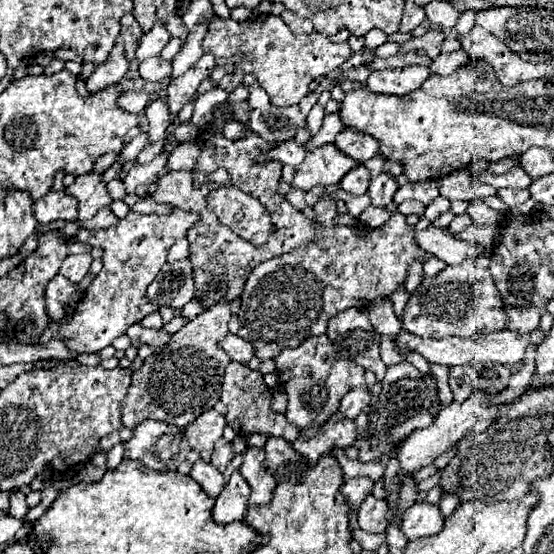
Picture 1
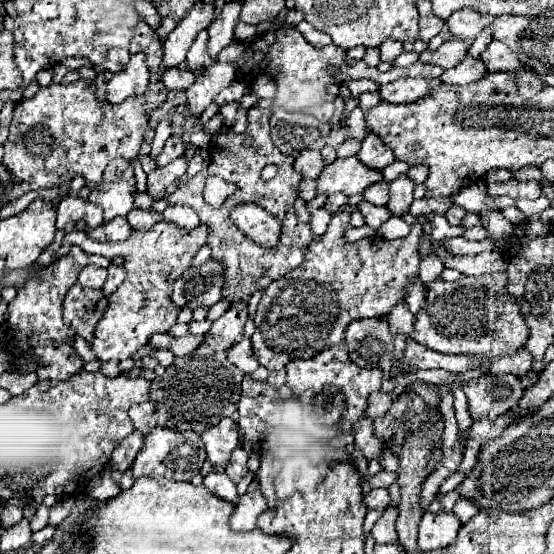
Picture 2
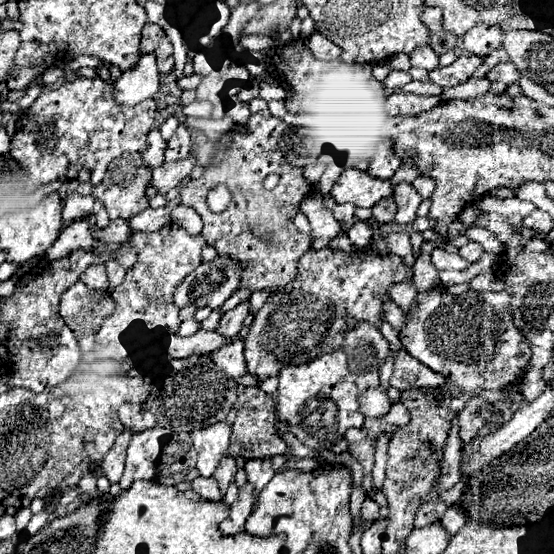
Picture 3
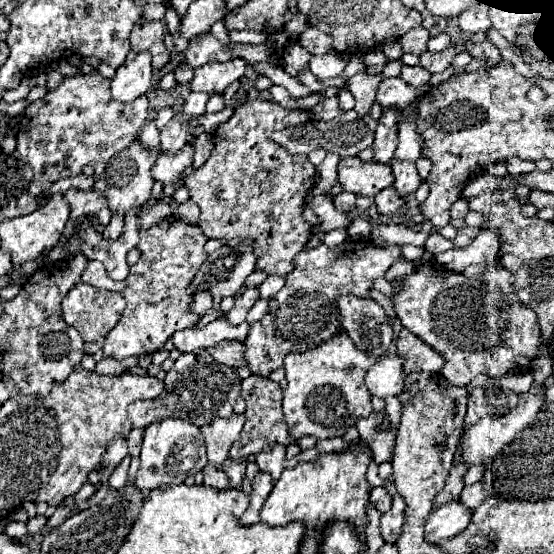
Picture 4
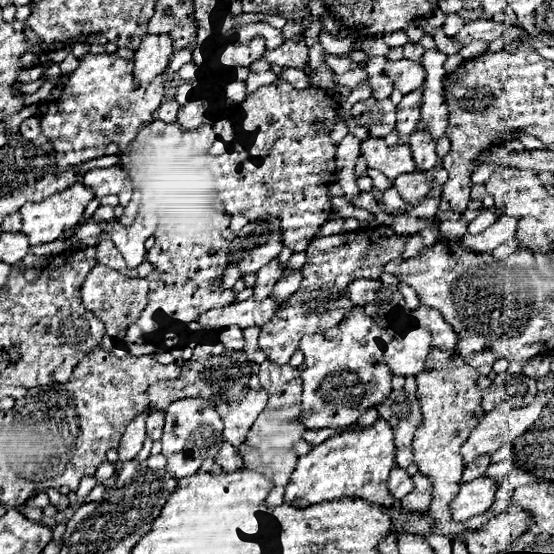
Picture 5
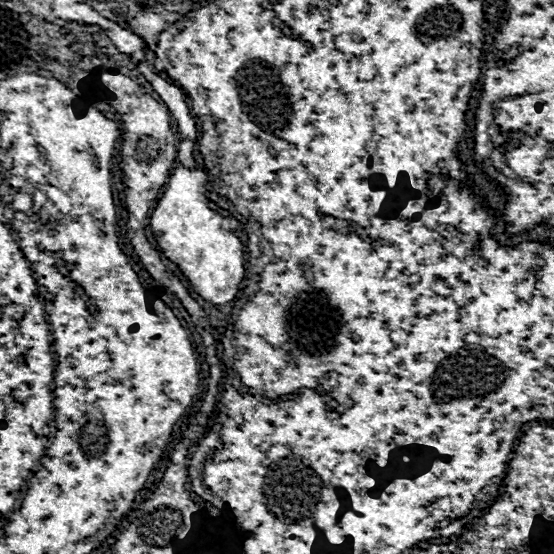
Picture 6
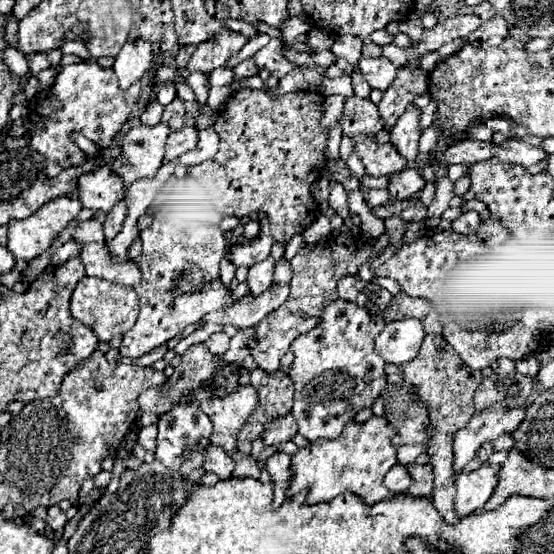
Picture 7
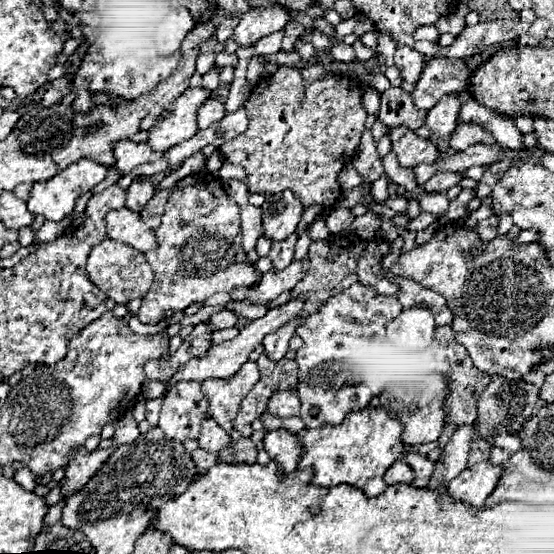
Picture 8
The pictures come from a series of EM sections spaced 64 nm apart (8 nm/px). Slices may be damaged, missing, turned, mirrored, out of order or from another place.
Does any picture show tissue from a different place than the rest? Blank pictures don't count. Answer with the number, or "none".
6

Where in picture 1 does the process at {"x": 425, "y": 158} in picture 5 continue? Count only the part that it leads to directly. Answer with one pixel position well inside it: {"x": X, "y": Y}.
{"x": 382, "y": 191}

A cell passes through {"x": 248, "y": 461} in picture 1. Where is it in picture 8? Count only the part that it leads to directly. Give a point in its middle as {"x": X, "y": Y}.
{"x": 285, "y": 405}

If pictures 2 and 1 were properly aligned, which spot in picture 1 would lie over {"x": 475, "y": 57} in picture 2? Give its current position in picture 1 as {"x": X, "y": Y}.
{"x": 458, "y": 45}

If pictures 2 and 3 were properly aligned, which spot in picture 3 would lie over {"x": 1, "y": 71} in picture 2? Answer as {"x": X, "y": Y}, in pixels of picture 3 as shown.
{"x": 9, "y": 66}

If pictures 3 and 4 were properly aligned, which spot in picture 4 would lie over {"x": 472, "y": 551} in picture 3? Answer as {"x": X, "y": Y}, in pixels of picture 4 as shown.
{"x": 487, "y": 533}

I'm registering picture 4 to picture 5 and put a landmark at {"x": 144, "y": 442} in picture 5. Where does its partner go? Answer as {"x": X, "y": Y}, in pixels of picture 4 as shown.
{"x": 125, "y": 458}

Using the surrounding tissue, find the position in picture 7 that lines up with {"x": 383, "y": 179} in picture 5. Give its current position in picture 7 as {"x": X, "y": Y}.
{"x": 365, "y": 177}

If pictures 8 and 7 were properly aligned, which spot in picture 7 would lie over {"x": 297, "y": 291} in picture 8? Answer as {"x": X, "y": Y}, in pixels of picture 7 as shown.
{"x": 283, "y": 307}

